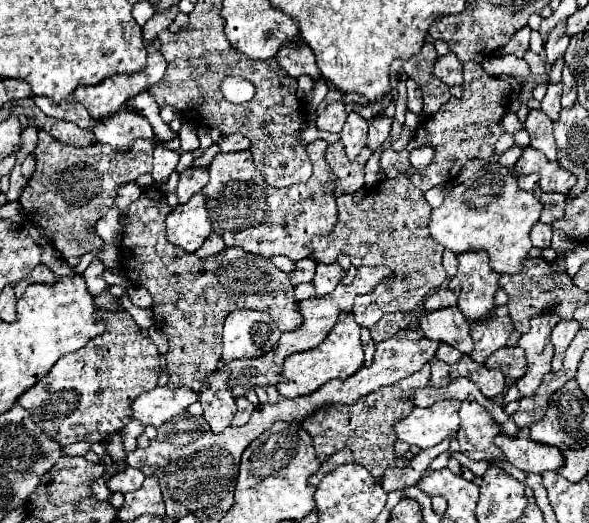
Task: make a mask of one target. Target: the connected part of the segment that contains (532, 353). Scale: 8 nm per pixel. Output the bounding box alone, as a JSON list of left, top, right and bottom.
[515,314,559,398]

